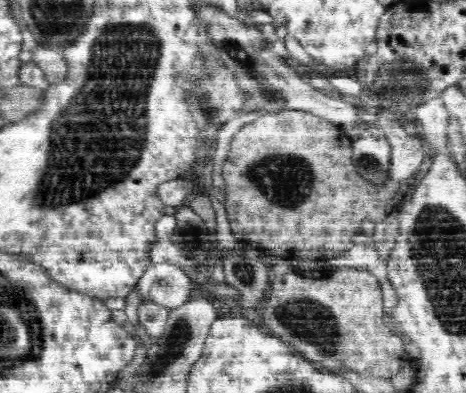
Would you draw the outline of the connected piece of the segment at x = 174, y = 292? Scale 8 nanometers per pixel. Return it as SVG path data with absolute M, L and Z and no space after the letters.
M152 263L137 280L141 302L153 301L169 310L183 306L190 298L189 292L196 287L197 277L171 263Z

